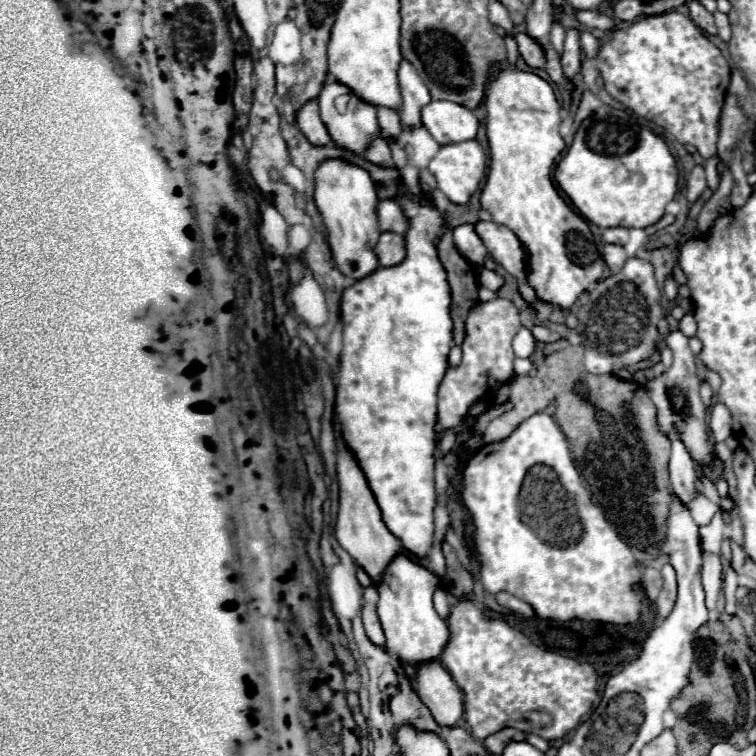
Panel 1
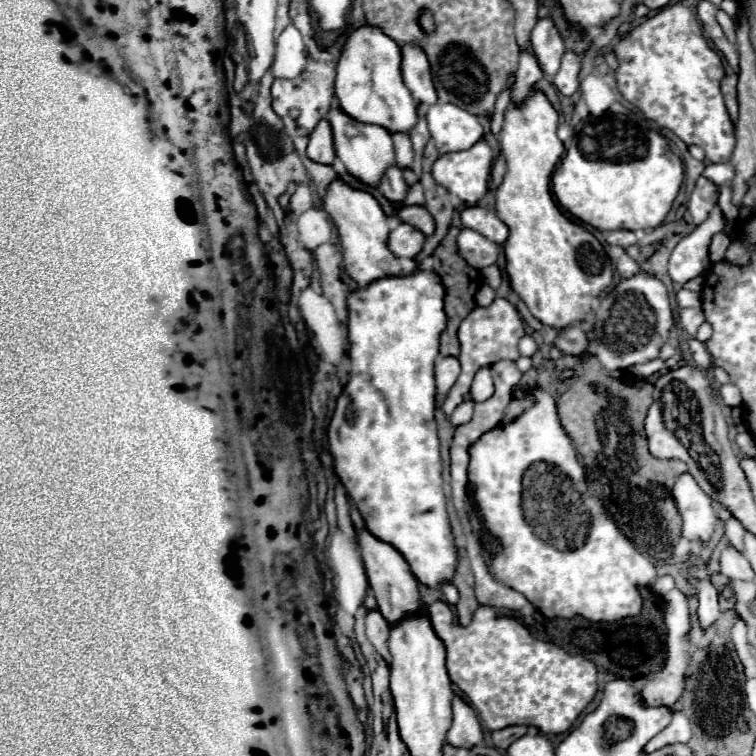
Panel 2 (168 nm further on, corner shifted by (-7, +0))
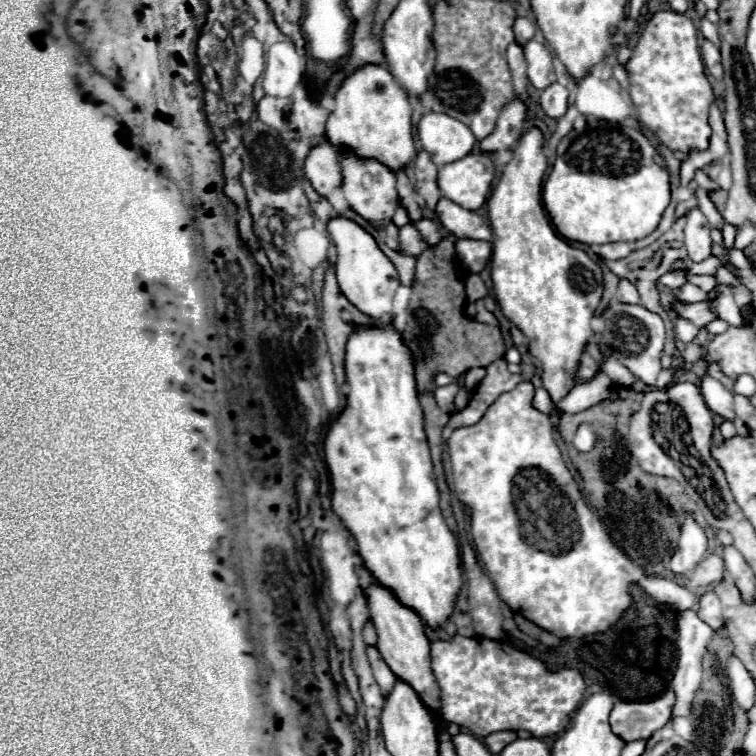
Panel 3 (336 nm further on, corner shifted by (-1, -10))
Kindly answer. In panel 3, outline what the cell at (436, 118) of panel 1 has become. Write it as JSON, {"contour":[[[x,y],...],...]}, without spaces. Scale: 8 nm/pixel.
{"contour":[[[437,112],[421,116],[417,136],[437,166],[461,160],[475,144],[473,132],[463,122]]]}

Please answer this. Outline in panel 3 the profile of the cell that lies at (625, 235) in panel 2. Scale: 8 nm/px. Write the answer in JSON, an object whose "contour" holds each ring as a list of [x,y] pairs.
{"contour":[[[613,242],[613,244],[603,244],[599,248],[599,256],[603,260],[619,260],[619,258],[625,258],[631,250],[633,246],[629,242]]]}

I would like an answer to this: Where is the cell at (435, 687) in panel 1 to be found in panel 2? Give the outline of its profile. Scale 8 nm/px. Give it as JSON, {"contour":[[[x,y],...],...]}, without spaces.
{"contour":[[[459,694],[453,696],[453,724],[447,730],[447,742],[463,748],[473,748],[483,742],[483,732],[477,716]]]}

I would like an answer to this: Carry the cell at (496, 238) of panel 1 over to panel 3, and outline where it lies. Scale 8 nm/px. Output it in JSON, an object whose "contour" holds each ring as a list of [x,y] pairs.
{"contour":[[[441,198],[435,206],[435,214],[439,214],[439,222],[457,238],[475,238],[475,240],[491,240],[491,228],[487,222],[471,210],[465,210],[451,202],[449,198]]]}

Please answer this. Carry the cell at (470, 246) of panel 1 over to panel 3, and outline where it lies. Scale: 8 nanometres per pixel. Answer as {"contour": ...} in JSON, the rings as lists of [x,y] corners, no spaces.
{"contour":[[[457,240],[457,258],[469,272],[481,272],[491,258],[491,242],[481,240]]]}

